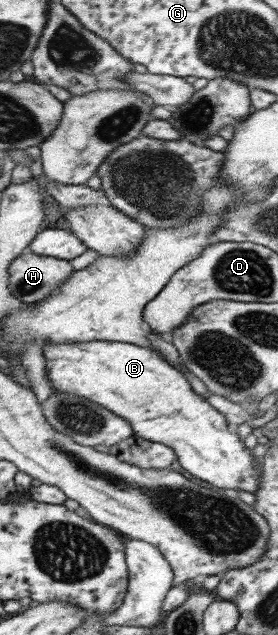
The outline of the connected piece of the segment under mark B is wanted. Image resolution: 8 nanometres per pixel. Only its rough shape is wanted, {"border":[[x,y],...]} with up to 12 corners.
{"border":[[153,347],[45,348],[55,392],[126,418],[222,489],[262,465]]}

